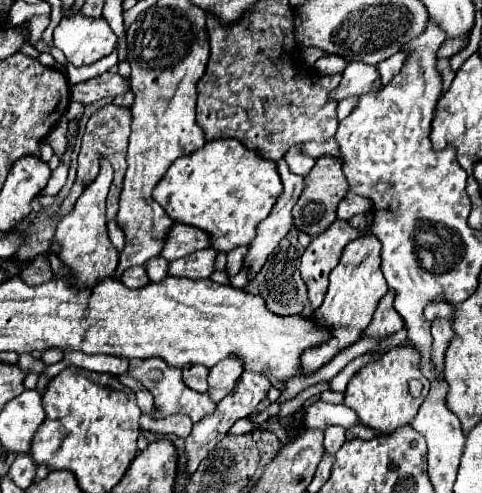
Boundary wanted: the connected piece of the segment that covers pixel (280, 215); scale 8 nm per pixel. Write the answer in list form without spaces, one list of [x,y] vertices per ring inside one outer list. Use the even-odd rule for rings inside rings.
[[[278,161],[278,173],[284,183],[284,191],[278,197],[272,213],[258,225],[258,233],[254,241],[248,245],[248,253],[244,255],[244,267],[248,269],[248,281],[256,277],[256,273],[262,269],[266,263],[268,255],[274,251],[274,247],[280,243],[280,239],[292,229],[292,207],[296,205],[302,187],[304,187],[304,177],[298,177],[290,173],[288,165]]]

